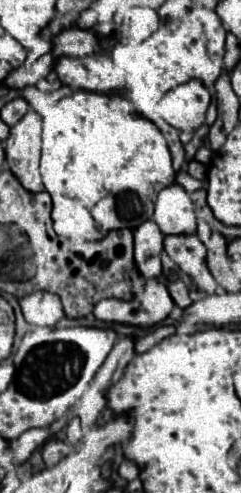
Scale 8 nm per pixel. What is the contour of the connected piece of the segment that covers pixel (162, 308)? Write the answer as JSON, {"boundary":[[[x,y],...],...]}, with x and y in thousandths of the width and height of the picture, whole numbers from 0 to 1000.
{"boundary":[[[618,568],[618,588],[585,592],[552,609],[419,609],[394,621],[394,645],[419,653],[494,653],[618,665],[676,653],[710,637],[718,621],[726,617],[693,592],[693,572]]]}

